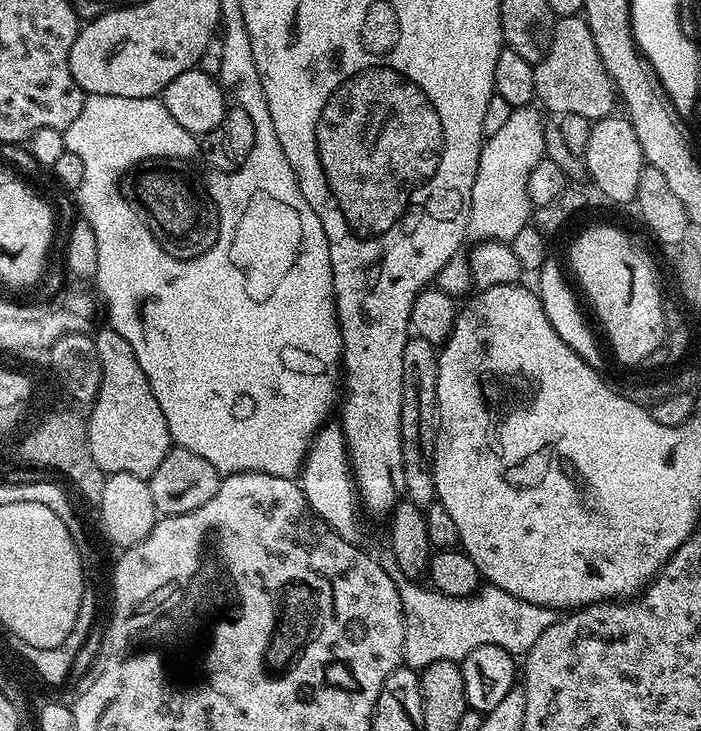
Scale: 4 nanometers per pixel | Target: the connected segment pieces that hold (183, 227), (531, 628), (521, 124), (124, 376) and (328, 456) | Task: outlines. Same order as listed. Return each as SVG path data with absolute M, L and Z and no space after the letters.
M143 160L141 164L136 164L125 172L120 182L120 191L168 256L179 260L198 260L202 254L206 254L206 250L214 246L220 220L216 217L215 204L208 198L207 187L201 181L200 184L196 181L195 174L188 167L183 160Z
M395 567L391 573L394 586L398 586L398 598L402 598L403 663L409 668L422 670L430 662L443 660L459 662L470 650L478 650L478 646L502 646L513 656L523 657L558 618L557 609L514 598L514 594L506 594L501 588L481 586L470 596L447 596L431 587L423 588L423 583L408 580Z
M532 106L513 108L504 125L484 141L470 202L468 236L474 238L473 241L511 242L518 230L529 227L534 206L528 197L528 175L540 160L545 159L543 132L546 120L534 109Z
M104 326L100 333L95 333L94 339L98 362L102 366L102 382L88 420L88 449L105 474L134 474L147 480L174 447L174 433L170 426L166 426L166 414L162 414L162 406L158 406L158 398L154 398L150 382L146 374L142 374L142 366L138 366L138 358L134 358L130 342L126 342L126 338L122 338L122 334L115 332L111 326Z
M325 423L316 431L298 473L298 483L315 516L326 521L328 527L346 542L361 543L360 539L364 536L364 528L360 525L362 505L356 490L356 479L352 477L352 464L348 460L348 443L339 423Z

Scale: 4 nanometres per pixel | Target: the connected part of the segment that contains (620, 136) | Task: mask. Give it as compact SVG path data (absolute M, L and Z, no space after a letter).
M623 114L604 116L595 121L590 130L590 143L582 157L587 169L587 179L593 180L595 191L613 200L616 204L631 205L636 198L638 178L644 169L642 146L638 146L638 134L634 134L634 126Z

